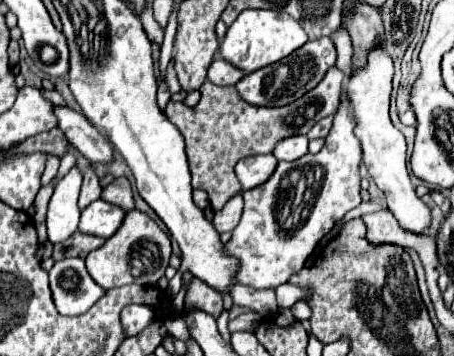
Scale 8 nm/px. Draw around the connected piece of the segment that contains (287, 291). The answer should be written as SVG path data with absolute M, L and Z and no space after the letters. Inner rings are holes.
M283 283L281 287L277 287L277 289L275 289L275 297L277 297L279 309L291 307L291 305L293 305L295 301L299 301L299 299L307 301L307 299L305 299L305 291L297 289L297 287L291 285L291 283Z

